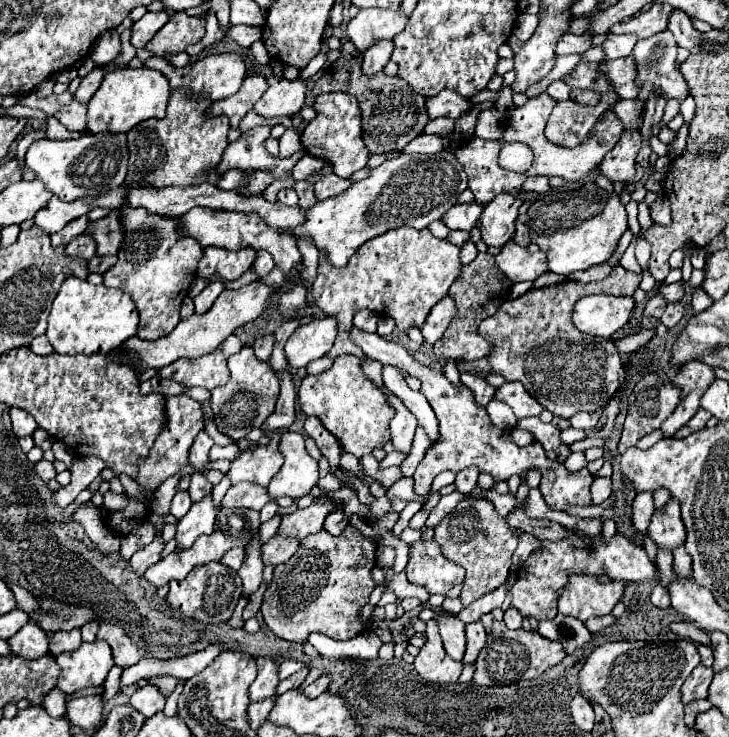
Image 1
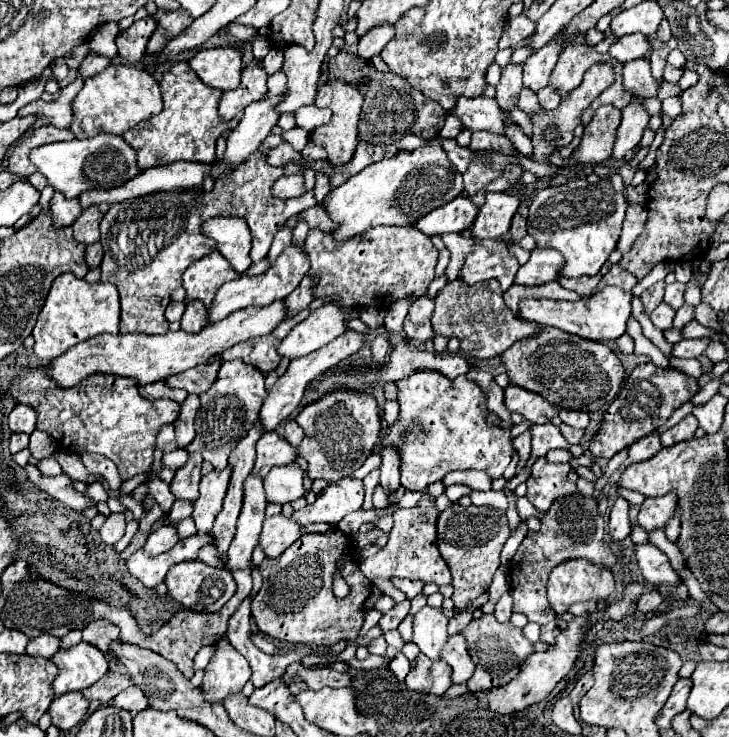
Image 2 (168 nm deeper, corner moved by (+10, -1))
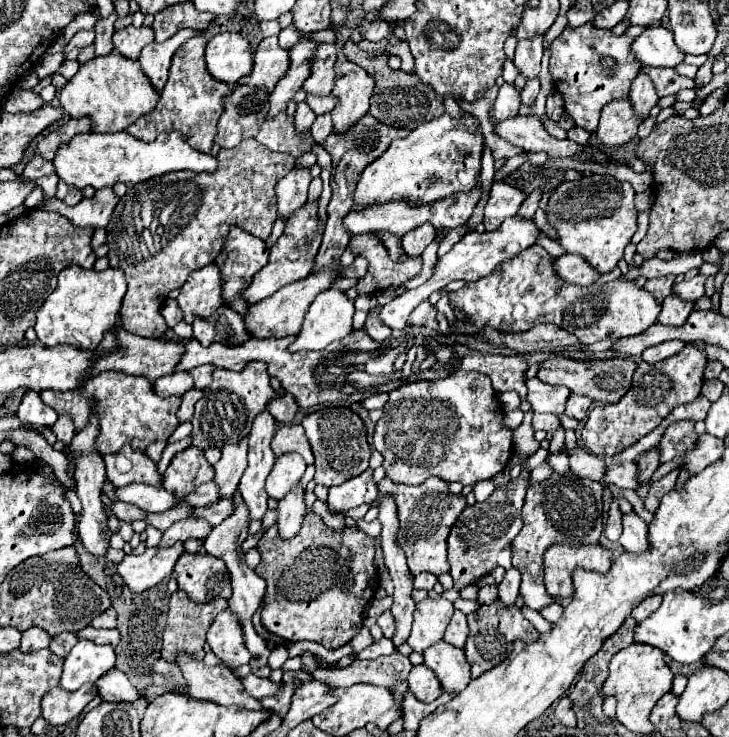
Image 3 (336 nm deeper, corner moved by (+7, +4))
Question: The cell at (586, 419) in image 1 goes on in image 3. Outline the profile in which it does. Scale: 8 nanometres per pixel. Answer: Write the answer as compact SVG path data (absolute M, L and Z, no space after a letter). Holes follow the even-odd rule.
M571 393L569 401L567 401L567 411L565 411L565 415L567 415L567 417L575 417L575 419L581 421L581 419L587 417L587 411L589 411L591 403L593 403L593 401L591 401L589 397Z

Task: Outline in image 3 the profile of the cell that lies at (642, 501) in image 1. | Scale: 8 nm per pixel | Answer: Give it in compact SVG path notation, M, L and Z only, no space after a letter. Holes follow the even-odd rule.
M613 501L613 503L611 503L611 509L609 509L607 523L605 523L605 537L607 537L609 541L617 541L617 539L619 539L619 535L621 535L621 531L623 531L621 521L623 521L623 513L621 513L621 509L617 507L617 501Z

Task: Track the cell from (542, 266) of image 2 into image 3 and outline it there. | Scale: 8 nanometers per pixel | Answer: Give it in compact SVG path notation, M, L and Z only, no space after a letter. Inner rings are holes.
M563 255L555 259L555 271L563 281L575 285L591 285L601 277L601 273L579 255Z

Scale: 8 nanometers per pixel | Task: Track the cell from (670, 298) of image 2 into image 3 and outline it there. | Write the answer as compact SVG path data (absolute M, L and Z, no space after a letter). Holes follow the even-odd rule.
M699 273L699 275L693 277L691 281L681 281L681 283L677 283L677 285L673 287L673 293L677 293L677 295L683 297L683 299L697 301L697 299L701 299L701 297L705 295L705 281L707 281L707 277Z

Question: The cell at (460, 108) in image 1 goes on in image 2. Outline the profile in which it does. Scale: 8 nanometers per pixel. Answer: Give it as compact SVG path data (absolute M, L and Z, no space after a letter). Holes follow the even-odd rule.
M460 96L452 110L446 114L456 116L464 128L468 130L488 130L502 134L504 122L500 116L500 106L496 104L496 98L464 98Z

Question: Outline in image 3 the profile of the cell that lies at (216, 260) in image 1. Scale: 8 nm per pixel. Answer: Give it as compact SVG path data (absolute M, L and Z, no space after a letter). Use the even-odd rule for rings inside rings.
M215 263L193 271L181 287L177 305L183 311L183 321L193 323L195 317L209 317L221 301L221 273Z

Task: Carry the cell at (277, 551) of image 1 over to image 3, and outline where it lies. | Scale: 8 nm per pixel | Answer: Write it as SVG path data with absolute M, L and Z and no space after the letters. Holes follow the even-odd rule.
M297 483L281 501L279 501L279 535L283 539L295 537L295 533L301 529L303 517L307 515L307 505L305 505L305 487Z

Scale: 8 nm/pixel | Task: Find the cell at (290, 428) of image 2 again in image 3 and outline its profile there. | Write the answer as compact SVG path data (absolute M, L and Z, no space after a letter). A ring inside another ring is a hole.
M285 393L283 397L277 397L275 401L269 403L269 413L279 421L279 423L291 423L295 419L299 405L295 403L295 397L291 393Z

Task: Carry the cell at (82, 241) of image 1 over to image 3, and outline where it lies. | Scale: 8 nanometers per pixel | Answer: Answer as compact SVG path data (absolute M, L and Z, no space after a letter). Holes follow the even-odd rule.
M99 189L91 199L81 199L73 207L67 207L65 203L55 198L42 201L39 207L61 213L75 227L95 227L97 229L97 227L107 227L117 203L119 203L119 197L113 193L113 189Z

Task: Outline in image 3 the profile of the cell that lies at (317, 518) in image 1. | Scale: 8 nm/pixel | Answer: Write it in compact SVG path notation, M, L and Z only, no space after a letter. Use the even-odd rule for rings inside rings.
M367 469L339 487L331 487L327 503L337 511L349 511L363 503L373 503L377 497L379 491L377 491L377 483L373 481L373 471Z

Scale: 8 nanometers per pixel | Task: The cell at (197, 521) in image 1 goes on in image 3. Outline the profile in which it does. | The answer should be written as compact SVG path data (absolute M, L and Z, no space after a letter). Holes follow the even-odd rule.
M247 437L235 445L223 447L223 457L215 465L215 483L221 487L221 497L231 497L237 491L239 479L247 469Z

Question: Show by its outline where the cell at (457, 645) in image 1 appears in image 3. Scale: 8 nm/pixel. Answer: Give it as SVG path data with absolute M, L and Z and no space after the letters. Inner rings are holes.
M425 597L415 605L413 629L407 643L417 653L423 653L427 647L443 639L443 633L451 621L451 615L453 615L453 603L449 603L443 597L439 599Z

